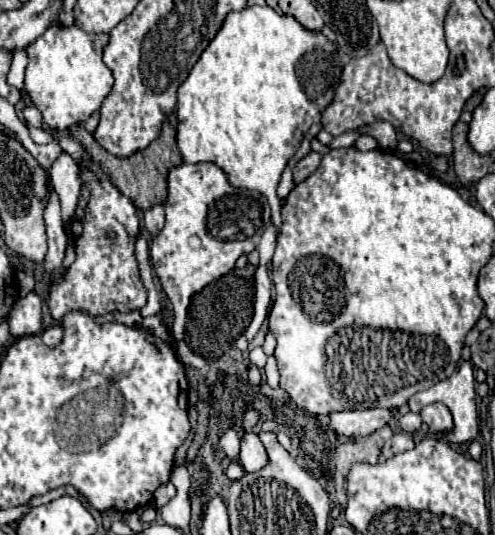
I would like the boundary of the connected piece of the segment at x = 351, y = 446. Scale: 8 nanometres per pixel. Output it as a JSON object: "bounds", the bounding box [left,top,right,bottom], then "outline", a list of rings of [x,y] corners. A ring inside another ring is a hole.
{"bounds":[334,426,394,508],"outline":[[[384,426],[382,430],[370,434],[362,442],[346,442],[336,448],[334,484],[336,484],[336,500],[342,508],[346,506],[346,476],[350,472],[350,466],[356,462],[366,462],[366,464],[378,462],[380,448],[392,434],[394,432],[390,430],[390,426]]]}

